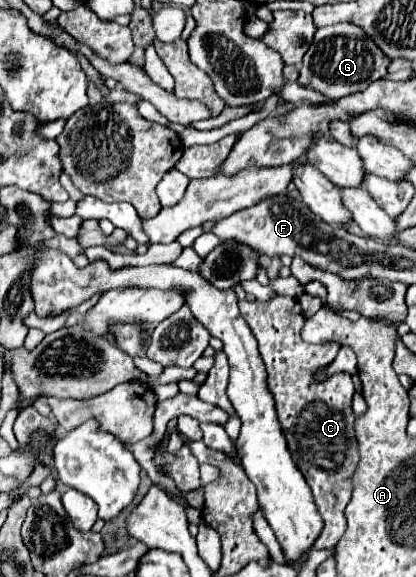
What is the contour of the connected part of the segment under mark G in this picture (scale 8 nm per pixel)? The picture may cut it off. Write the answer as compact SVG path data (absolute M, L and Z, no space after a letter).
M342 22L316 30L316 36L304 54L298 84L314 88L328 100L340 100L354 92L366 90L374 80L380 80L388 74L390 60L382 50L354 24Z

